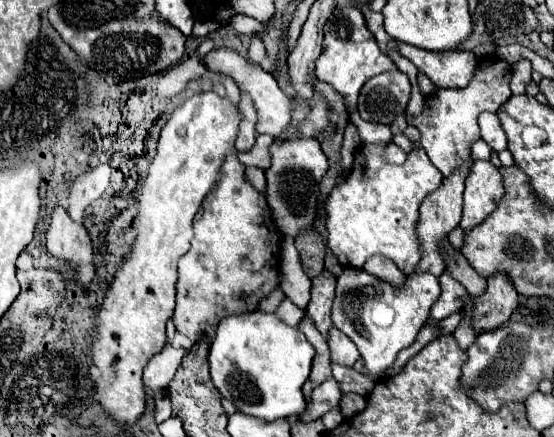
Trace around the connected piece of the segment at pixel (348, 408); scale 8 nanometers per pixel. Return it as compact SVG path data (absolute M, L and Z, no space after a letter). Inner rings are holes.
M342 397L343 401L343 417L345 419L352 418L355 414L363 411L367 405L365 397ZM360 398L360 399L359 399Z

